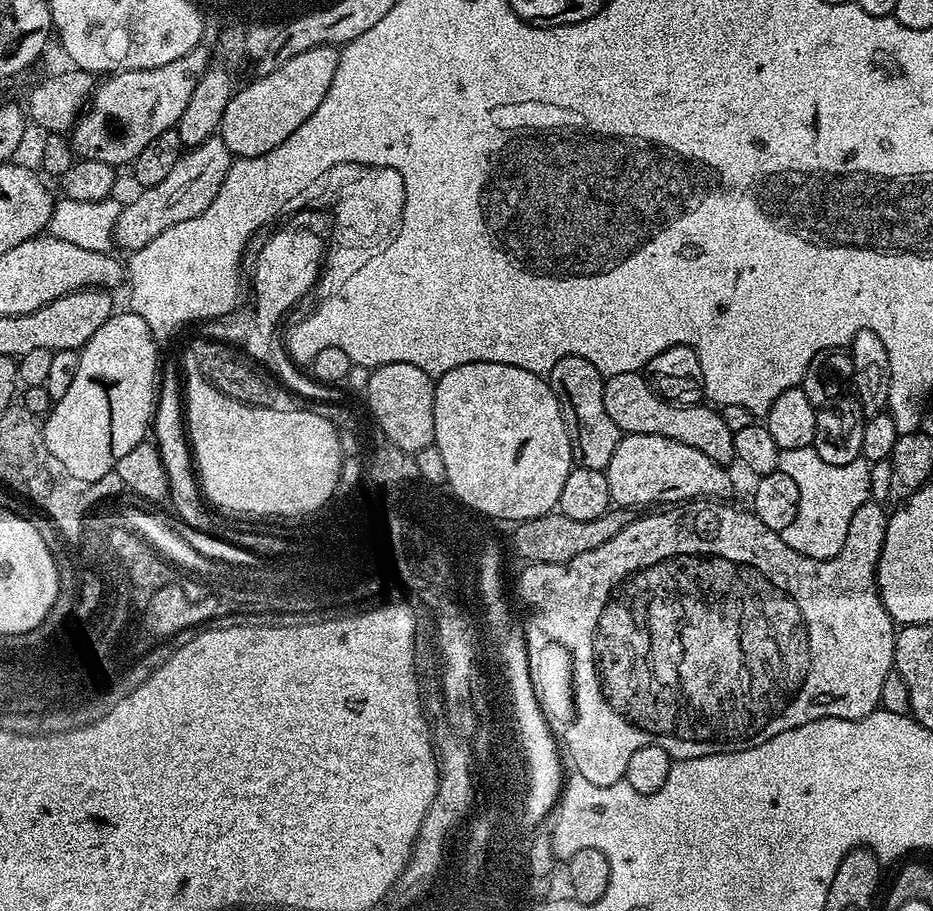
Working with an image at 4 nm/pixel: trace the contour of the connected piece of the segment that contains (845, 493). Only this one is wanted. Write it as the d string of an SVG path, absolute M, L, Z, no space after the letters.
M814 446L781 451L778 470L795 481L800 493L796 518L781 532L791 549L807 557L829 560L845 546L850 521L860 506L869 501L872 488L871 465L862 457L847 466L833 466L819 457Z

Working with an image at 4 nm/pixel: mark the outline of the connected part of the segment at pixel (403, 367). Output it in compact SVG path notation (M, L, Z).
M406 362L384 364L371 369L366 399L377 426L384 431L383 439L411 454L433 444L435 389L433 377Z

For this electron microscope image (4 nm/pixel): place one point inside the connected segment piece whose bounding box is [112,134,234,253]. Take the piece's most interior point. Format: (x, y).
(198, 175)

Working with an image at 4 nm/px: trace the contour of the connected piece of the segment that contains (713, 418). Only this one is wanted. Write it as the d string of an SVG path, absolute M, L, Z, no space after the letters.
M627 372L607 377L604 381L604 401L606 414L610 414L614 426L618 426L621 433L658 434L674 442L694 446L694 450L702 450L706 458L719 464L728 466L733 463L736 454L732 445L733 432L726 426L726 422L722 422L720 413L715 407L681 406L670 400L663 400L659 392L640 372Z

